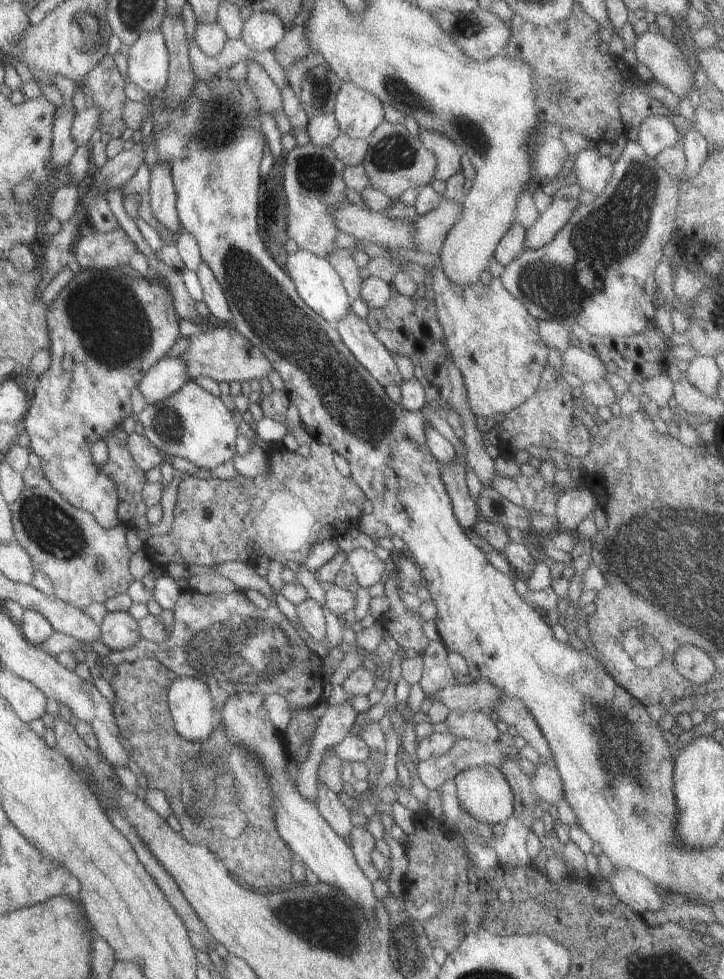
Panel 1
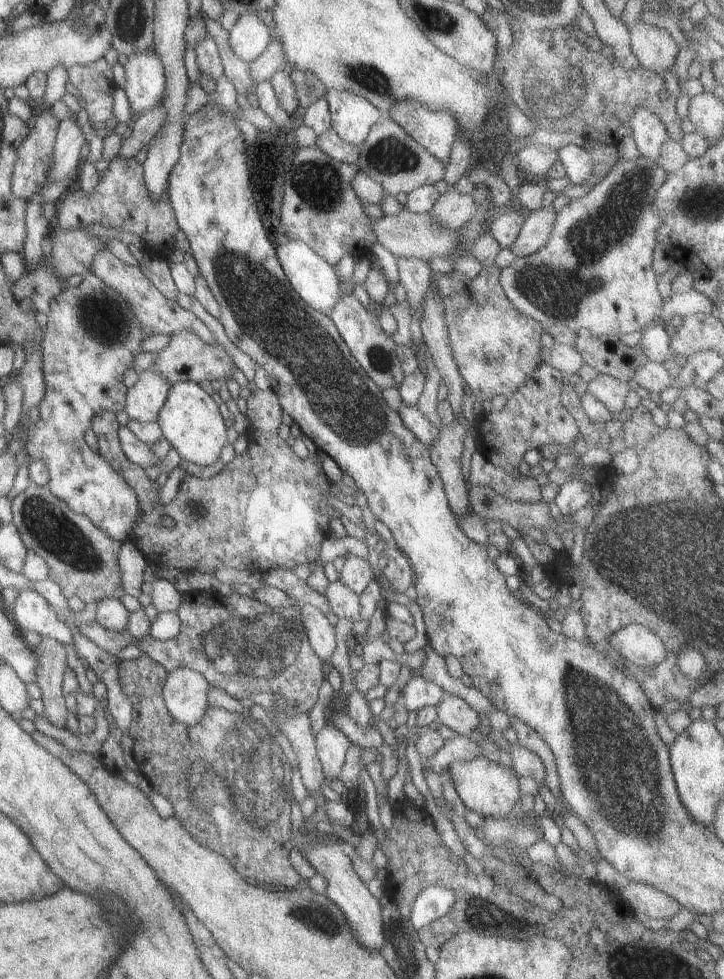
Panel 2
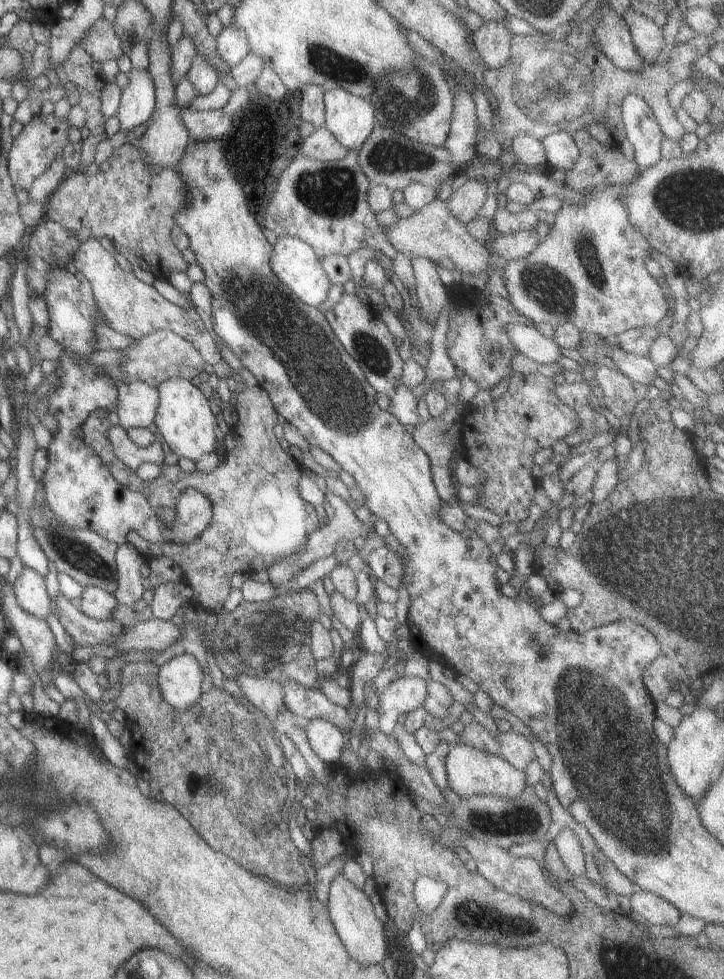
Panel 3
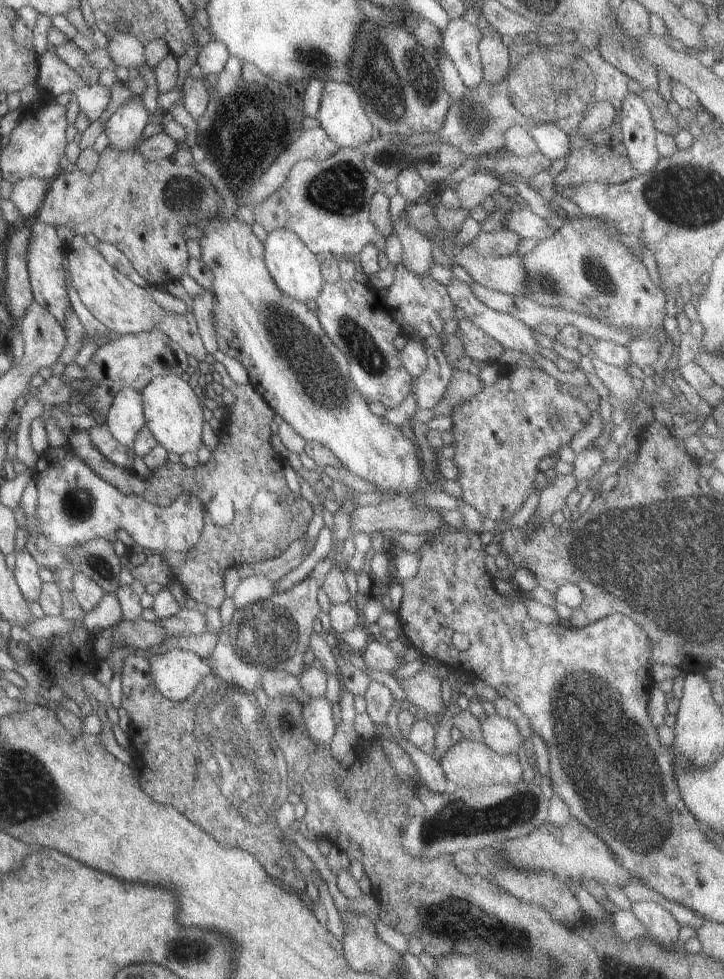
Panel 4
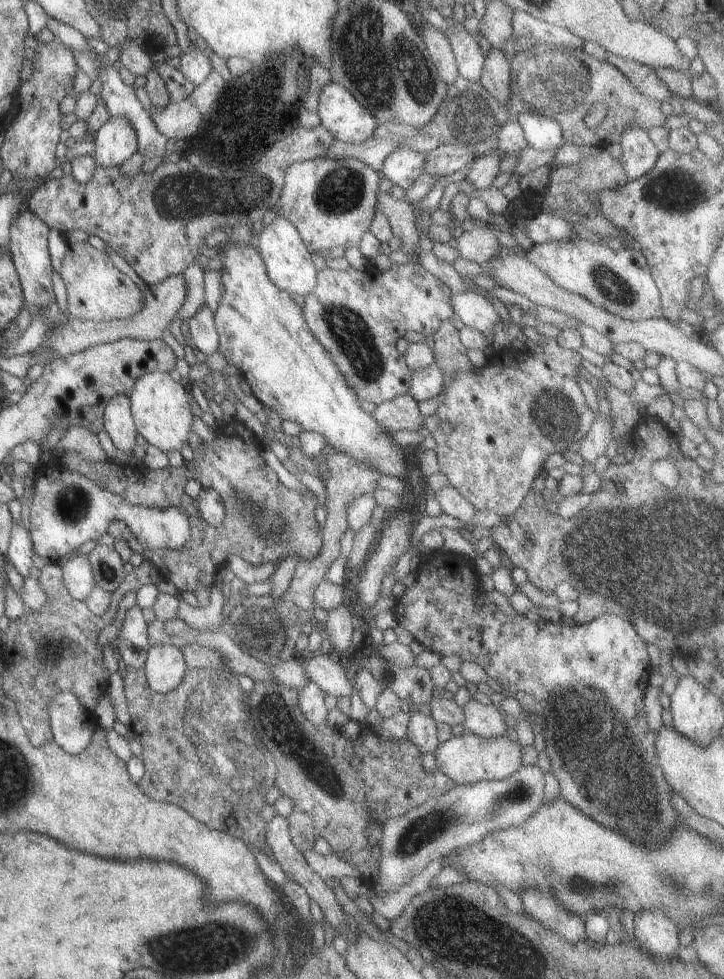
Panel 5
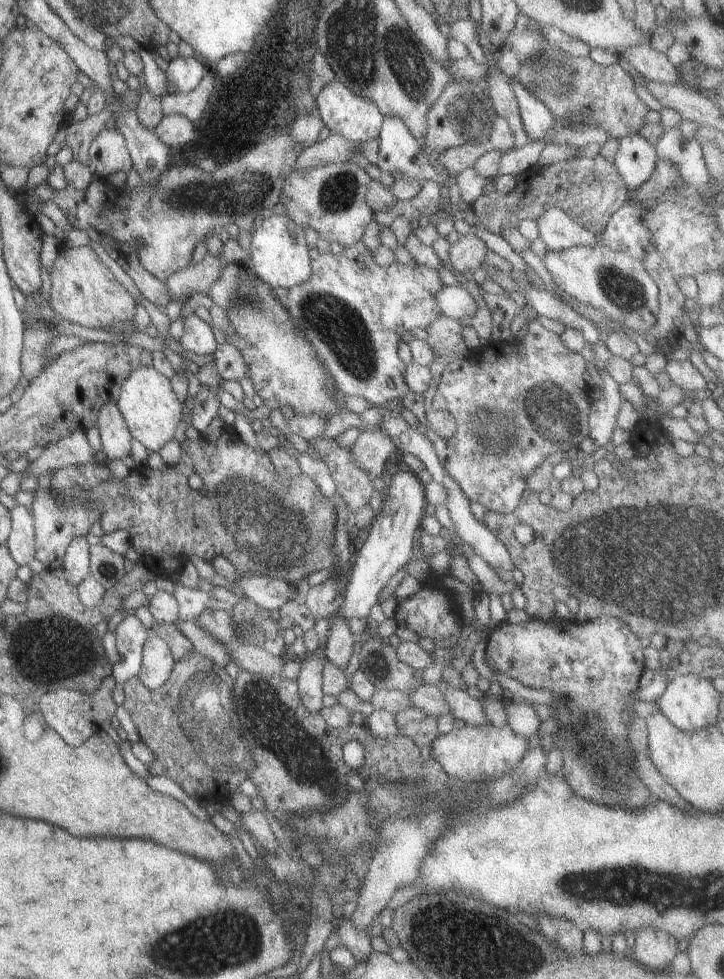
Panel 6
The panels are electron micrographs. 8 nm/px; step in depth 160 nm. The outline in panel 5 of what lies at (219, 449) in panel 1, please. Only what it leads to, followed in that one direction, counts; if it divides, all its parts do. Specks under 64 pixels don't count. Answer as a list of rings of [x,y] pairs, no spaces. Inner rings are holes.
[[[152,371],[135,380],[131,393],[127,396],[130,416],[137,436],[141,436],[147,445],[167,453],[177,450],[187,443],[193,414],[187,403],[185,389],[172,380],[167,373]]]

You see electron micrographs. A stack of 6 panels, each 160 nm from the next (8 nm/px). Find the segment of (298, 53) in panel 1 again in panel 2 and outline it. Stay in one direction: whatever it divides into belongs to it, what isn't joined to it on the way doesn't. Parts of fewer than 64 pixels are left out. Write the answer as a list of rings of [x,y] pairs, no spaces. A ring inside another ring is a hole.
[[[272,40],[270,44],[265,46],[265,50],[257,58],[253,58],[253,60],[247,63],[247,70],[249,70],[251,80],[260,86],[271,77],[273,72],[286,69],[283,58],[285,56],[281,52],[279,42]]]

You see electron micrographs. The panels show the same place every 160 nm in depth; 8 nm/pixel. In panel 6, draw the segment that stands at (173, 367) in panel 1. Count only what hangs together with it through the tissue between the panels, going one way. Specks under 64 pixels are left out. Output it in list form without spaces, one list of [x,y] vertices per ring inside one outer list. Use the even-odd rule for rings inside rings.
[[[113,402],[101,406],[95,418],[95,428],[99,432],[101,452],[108,461],[130,455],[132,439]]]

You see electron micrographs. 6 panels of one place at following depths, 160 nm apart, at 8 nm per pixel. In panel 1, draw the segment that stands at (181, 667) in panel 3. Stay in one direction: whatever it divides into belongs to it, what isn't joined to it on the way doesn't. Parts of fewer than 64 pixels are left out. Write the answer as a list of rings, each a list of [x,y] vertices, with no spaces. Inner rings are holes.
[[[175,677],[166,690],[174,731],[188,741],[204,741],[216,724],[208,686],[197,677]]]

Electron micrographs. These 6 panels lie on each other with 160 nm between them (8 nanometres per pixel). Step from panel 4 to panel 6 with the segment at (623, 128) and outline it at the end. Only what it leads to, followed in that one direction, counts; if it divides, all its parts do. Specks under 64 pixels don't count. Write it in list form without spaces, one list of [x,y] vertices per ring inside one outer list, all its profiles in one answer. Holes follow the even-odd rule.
[[[637,133],[622,137],[618,143],[613,166],[630,193],[649,179],[656,164],[655,150]]]

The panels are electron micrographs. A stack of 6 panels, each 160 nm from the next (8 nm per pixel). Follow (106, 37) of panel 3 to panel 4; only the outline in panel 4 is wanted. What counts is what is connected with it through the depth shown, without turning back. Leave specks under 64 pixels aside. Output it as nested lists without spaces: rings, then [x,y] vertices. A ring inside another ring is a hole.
[[[115,32],[107,39],[105,50],[117,67],[140,70],[145,65],[144,47],[131,34]]]

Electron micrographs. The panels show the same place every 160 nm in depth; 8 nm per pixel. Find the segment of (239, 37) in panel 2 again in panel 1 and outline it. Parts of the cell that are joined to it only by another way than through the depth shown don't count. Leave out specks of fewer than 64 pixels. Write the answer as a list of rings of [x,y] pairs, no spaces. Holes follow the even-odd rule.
[[[267,11],[252,12],[242,25],[239,39],[252,51],[269,50],[283,38],[286,29],[277,15]]]

